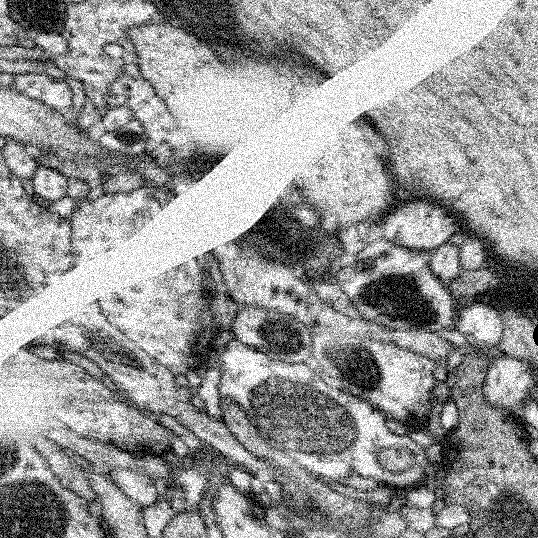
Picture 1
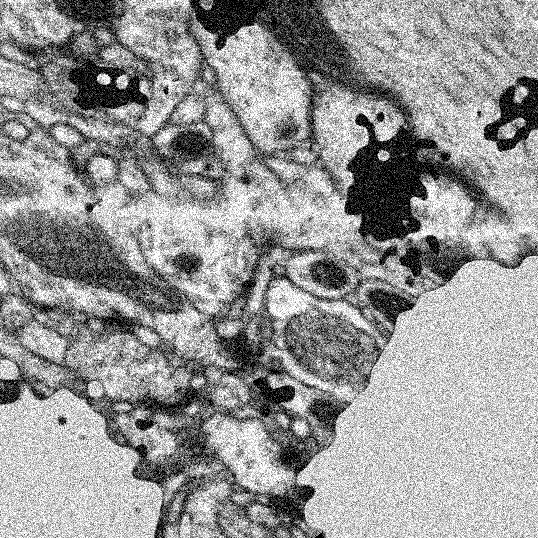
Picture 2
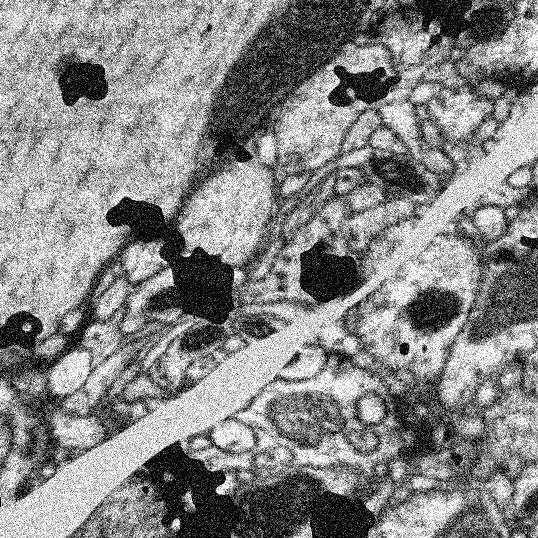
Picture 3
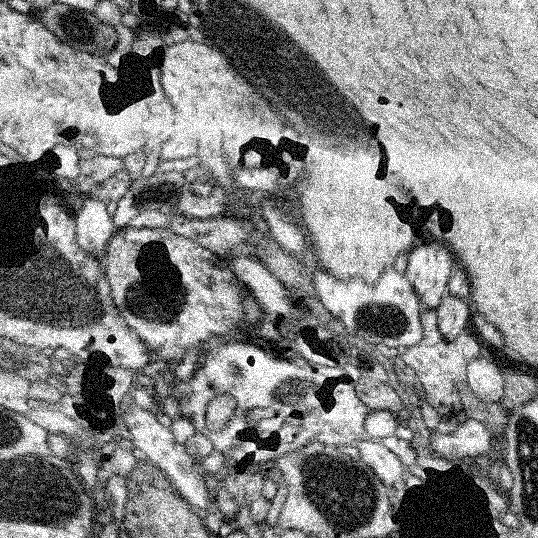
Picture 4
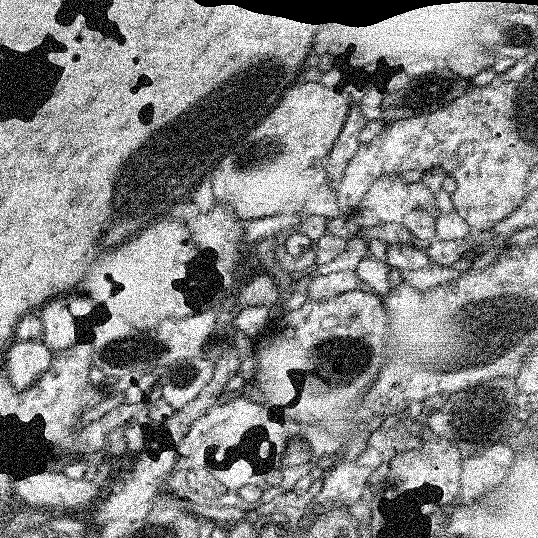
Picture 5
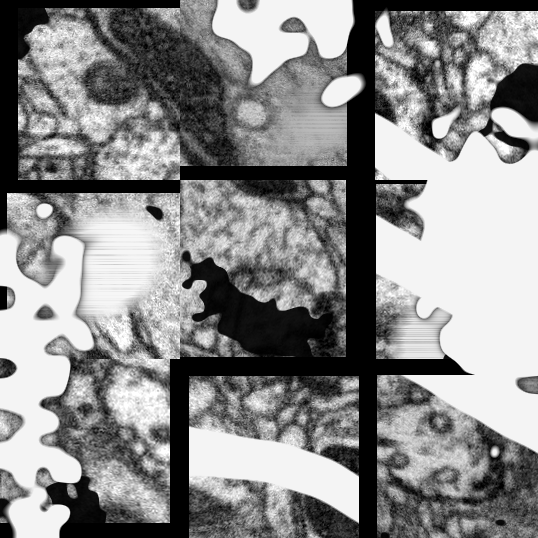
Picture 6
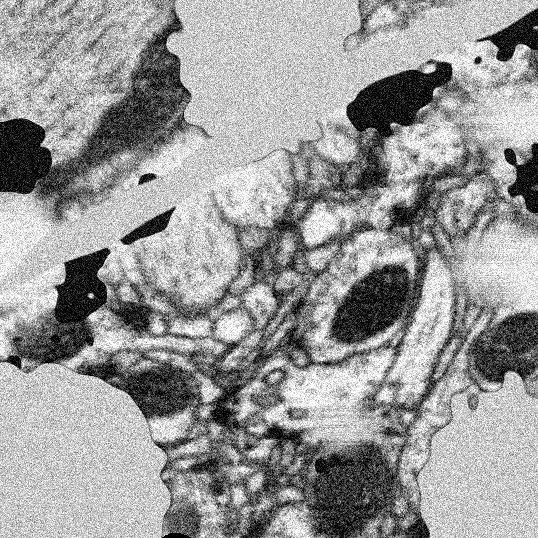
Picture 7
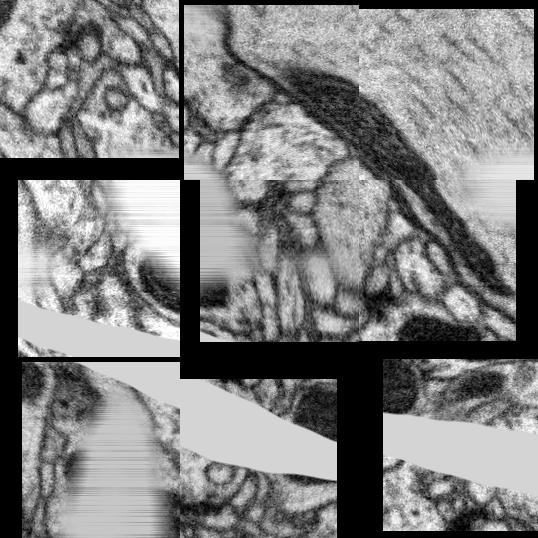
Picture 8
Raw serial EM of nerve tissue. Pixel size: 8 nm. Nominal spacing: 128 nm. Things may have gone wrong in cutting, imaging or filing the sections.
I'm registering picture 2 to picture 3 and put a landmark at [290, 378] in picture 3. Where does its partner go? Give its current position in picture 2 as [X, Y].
[329, 300]

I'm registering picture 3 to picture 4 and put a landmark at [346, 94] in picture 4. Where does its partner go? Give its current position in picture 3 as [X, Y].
[211, 87]

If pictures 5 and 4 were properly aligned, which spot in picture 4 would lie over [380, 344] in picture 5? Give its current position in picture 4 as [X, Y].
[111, 284]

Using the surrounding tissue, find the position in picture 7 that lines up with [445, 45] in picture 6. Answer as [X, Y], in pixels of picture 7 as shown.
[281, 241]

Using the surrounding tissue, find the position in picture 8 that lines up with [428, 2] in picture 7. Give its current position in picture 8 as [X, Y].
[115, 5]

